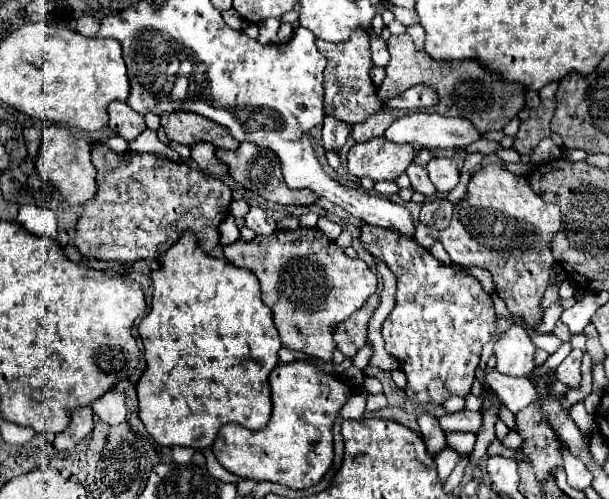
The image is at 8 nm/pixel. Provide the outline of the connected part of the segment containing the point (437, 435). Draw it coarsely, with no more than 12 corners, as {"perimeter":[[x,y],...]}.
{"perimeter":[[423,413],[419,421],[429,455],[447,447],[437,417]]}

